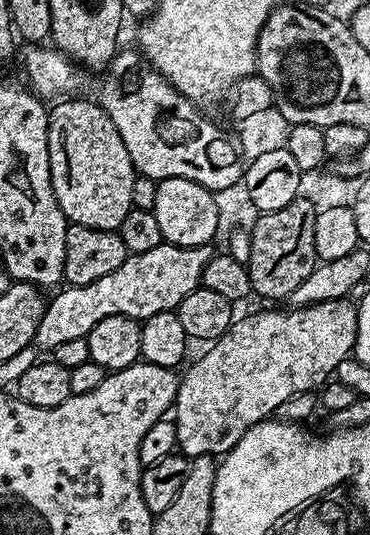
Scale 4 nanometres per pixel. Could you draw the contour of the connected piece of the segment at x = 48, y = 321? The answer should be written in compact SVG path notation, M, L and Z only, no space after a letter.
M162 244L151 248L151 252L130 254L122 266L115 268L115 272L110 272L108 276L95 280L95 284L83 284L82 286L66 285L64 287L65 290L58 289L56 291L58 294L54 298L52 295L48 299L43 312L43 320L39 320L39 332L35 339L36 345L41 348L46 346L46 351L51 352L66 340L79 340L86 337L91 332L91 328L95 328L95 324L99 324L99 320L103 320L103 316L122 314L128 318L144 320L155 312L163 312L164 310L176 311L178 304L188 294L195 292L201 286L203 268L209 262L210 257L211 250L209 246L170 246Z

